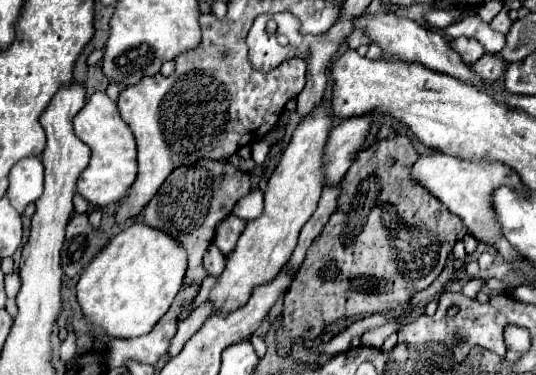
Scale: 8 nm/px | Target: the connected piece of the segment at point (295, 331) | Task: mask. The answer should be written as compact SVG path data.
M394 136L376 142L356 156L340 184L338 208L332 212L328 224L314 240L312 248L308 250L308 260L304 260L284 296L282 324L276 336L276 352L280 356L288 356L296 340L318 338L326 326L338 320L376 314L408 304L416 292L428 288L438 278L464 224L438 198L410 178L410 168L416 158L418 154L408 136Z

